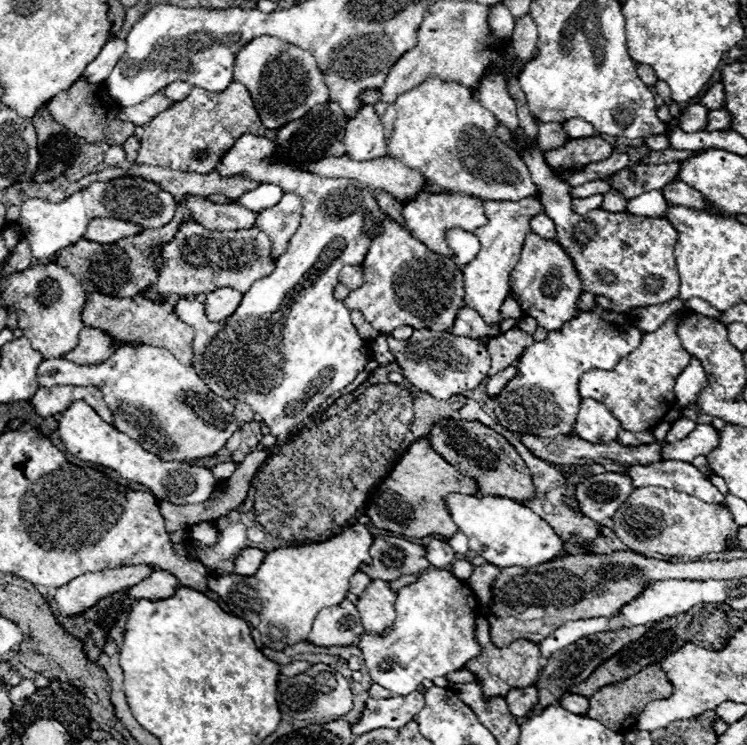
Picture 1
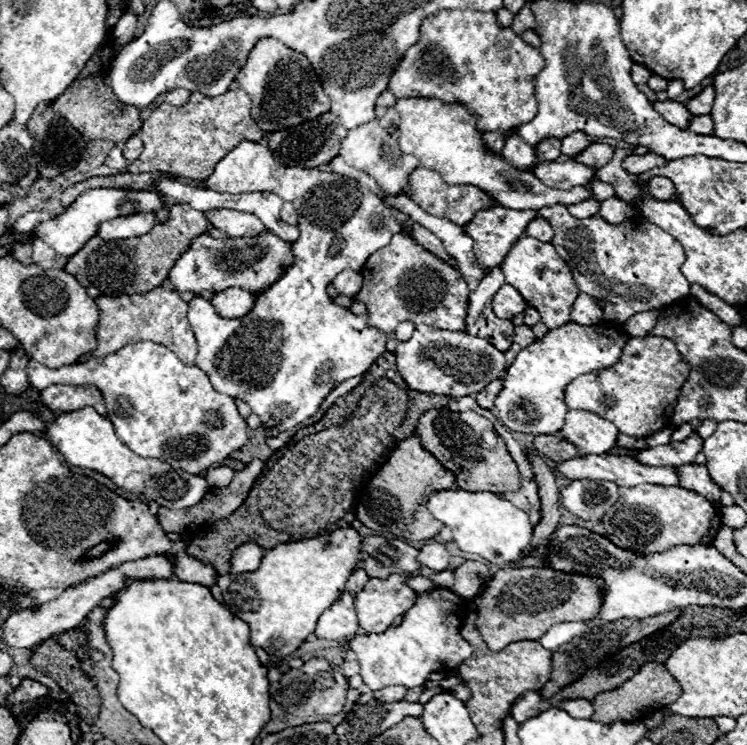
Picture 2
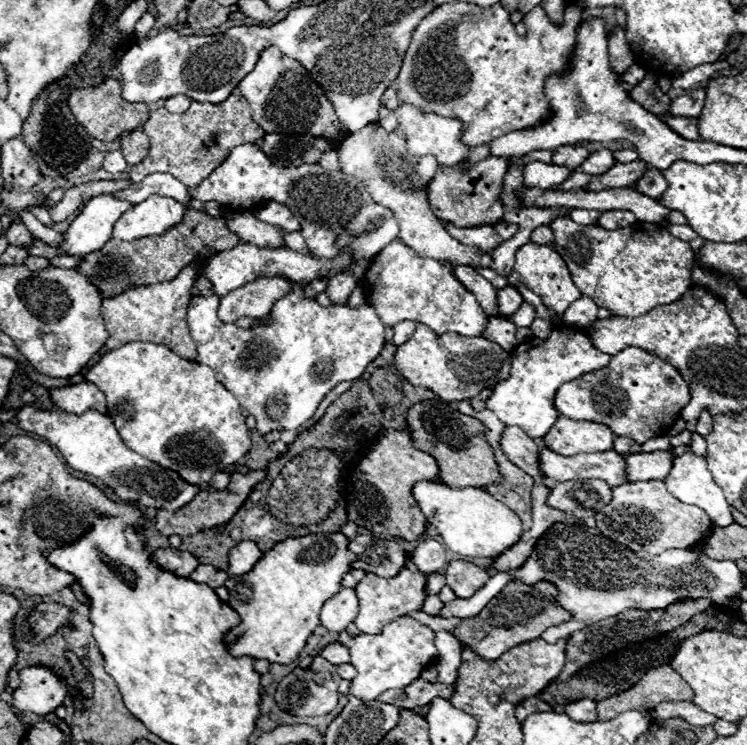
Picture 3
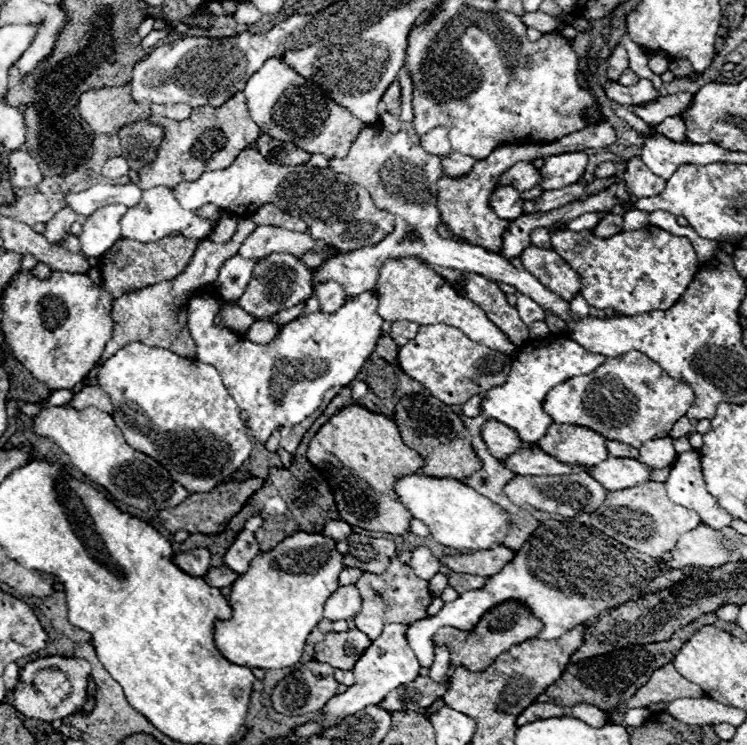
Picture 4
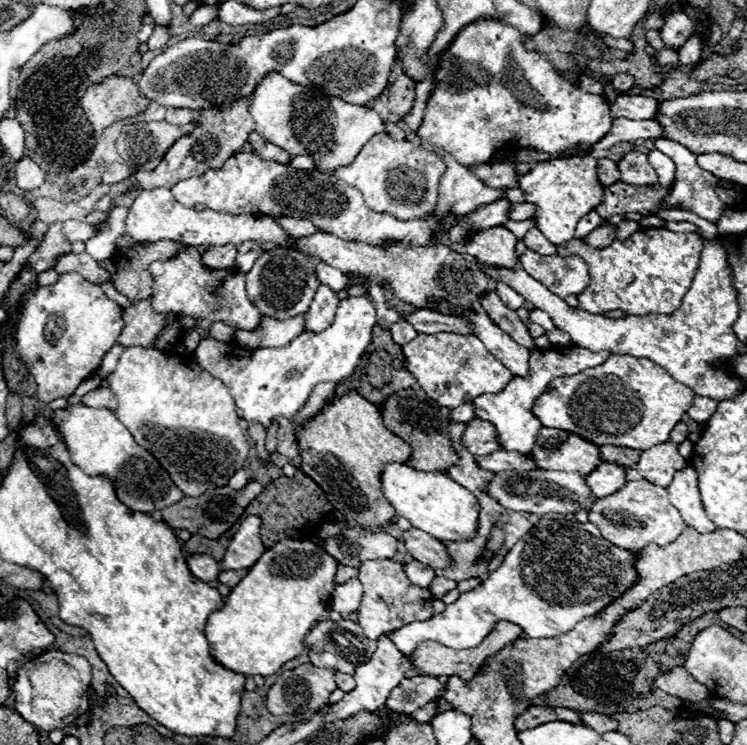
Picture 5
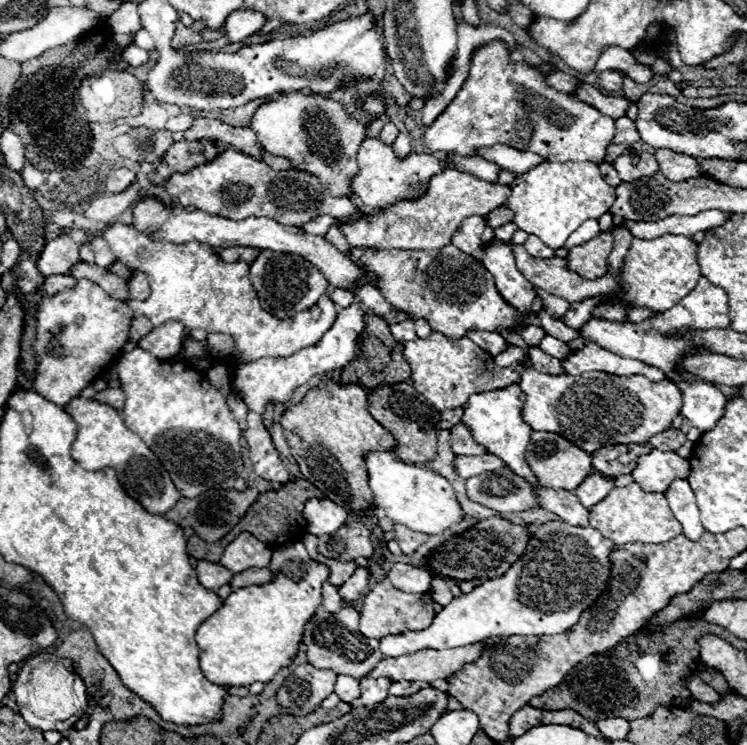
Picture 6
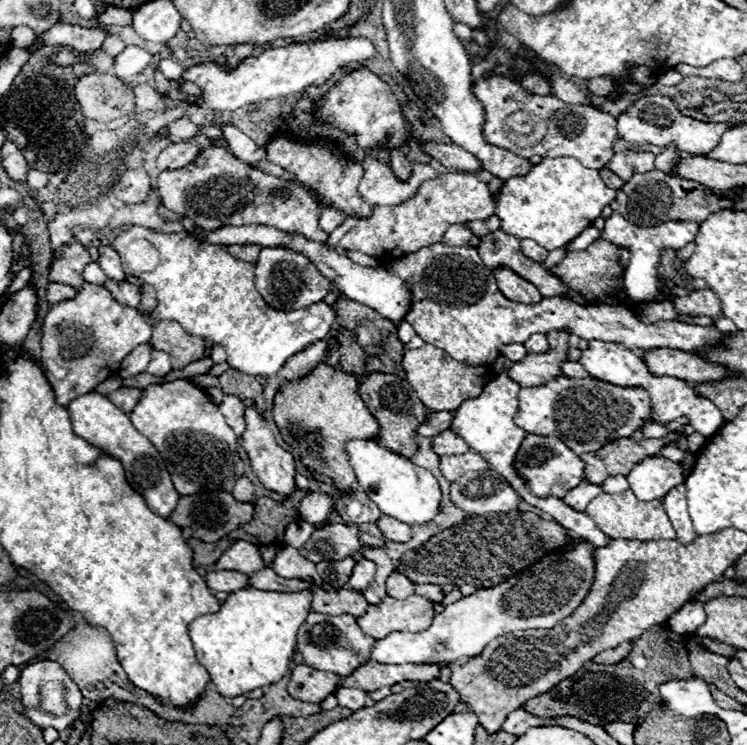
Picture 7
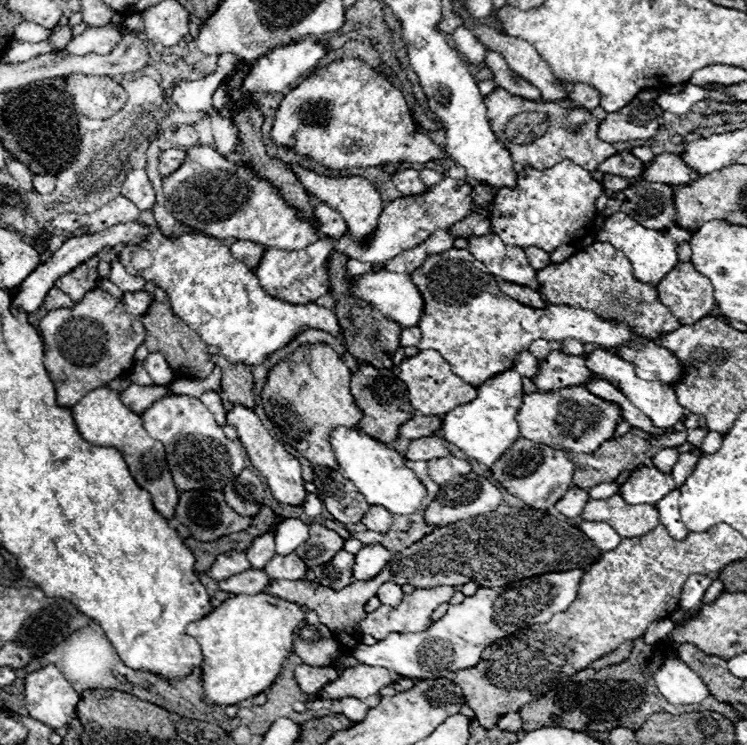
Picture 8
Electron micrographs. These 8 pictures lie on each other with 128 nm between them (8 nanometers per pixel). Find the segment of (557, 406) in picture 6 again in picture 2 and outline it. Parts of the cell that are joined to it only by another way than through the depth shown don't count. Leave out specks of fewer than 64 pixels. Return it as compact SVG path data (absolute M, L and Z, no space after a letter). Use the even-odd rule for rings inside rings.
M402 232L396 234L388 246L376 250L360 270L364 286L356 294L366 306L368 324L380 332L392 334L400 322L426 324L440 330L464 330L464 316L468 310L470 288L464 276L444 264L438 256L424 252L420 244ZM662 336L632 338L614 366L572 380L566 388L566 404L570 410L590 410L608 418L622 434L650 436L664 426L672 426L674 402L688 374L690 364L680 356L674 342Z

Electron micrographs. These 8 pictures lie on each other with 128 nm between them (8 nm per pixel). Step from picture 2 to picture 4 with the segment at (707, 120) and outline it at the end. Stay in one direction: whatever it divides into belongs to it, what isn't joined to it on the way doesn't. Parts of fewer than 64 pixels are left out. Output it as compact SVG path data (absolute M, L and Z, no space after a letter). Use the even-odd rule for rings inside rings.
M680 118L662 120L662 122L656 126L656 130L662 132L664 136L672 138L672 140L678 140L678 142L684 142L684 140L686 140L686 124L684 124L684 120L680 120Z

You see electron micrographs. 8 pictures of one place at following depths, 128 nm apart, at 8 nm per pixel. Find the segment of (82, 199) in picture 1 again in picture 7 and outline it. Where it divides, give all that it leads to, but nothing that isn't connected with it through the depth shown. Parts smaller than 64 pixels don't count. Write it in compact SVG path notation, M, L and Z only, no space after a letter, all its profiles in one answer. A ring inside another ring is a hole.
M98 246L100 258L98 264L104 270L104 274L112 280L124 280L124 270L120 266L120 256L112 246Z

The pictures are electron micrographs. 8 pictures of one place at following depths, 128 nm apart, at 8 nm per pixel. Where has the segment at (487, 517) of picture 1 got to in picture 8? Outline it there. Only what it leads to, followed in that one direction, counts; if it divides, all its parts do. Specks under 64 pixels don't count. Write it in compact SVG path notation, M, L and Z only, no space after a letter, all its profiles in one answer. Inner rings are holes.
M336 428L332 432L330 442L344 478L356 484L356 488L364 494L368 504L382 506L390 514L400 514L400 516L410 516L422 508L422 502L426 498L426 488L416 478L416 474L404 464L404 460L396 450L390 450L386 444L382 444L372 436L348 428Z

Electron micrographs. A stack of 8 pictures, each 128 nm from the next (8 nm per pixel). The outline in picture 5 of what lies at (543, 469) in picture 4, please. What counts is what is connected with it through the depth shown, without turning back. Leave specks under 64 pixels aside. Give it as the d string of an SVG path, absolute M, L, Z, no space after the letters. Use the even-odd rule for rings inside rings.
M496 450L494 454L488 456L480 456L478 464L486 470L492 472L504 472L504 470L516 470L516 472L528 472L528 470L536 470L536 462L520 452L504 452L504 450Z

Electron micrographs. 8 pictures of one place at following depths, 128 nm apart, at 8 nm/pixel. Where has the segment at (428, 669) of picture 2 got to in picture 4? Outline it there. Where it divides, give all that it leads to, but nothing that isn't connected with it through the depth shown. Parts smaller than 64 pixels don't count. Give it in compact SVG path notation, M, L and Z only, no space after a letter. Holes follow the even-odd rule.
M386 624L382 634L372 640L372 644L362 652L360 660L356 660L354 664L356 682L344 694L336 694L332 700L328 700L324 708L324 724L328 728L332 728L334 722L344 714L354 714L370 704L380 704L388 692L412 682L418 676L420 664L414 650L406 642L406 630L408 624Z

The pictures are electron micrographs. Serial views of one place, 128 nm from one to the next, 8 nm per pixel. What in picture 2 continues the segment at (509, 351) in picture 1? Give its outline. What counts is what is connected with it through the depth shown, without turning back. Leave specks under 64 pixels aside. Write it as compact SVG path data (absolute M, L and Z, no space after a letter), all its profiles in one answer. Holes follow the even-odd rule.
M516 326L516 328L514 328L512 348L508 348L508 352L504 352L504 356L506 356L506 360L508 360L506 368L512 364L512 360L516 358L516 354L518 354L522 348L526 348L528 344L532 344L534 340L536 340L536 338L534 338L534 334L532 334L532 330L530 330L528 326Z

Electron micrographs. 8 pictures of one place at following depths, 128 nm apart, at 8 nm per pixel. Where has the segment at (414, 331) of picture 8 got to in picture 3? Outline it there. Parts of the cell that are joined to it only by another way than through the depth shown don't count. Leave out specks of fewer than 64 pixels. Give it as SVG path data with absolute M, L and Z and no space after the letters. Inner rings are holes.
M400 322L398 326L394 326L394 338L392 338L392 342L394 342L396 346L404 344L404 342L414 334L414 328L416 328L414 322Z

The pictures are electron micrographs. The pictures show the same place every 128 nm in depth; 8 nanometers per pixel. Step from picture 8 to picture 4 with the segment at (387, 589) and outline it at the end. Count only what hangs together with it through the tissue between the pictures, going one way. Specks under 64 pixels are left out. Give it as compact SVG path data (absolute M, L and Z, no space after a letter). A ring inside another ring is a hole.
M418 546L412 552L410 568L416 572L416 576L420 576L424 580L430 580L440 570L440 560L432 554L432 550L428 546Z

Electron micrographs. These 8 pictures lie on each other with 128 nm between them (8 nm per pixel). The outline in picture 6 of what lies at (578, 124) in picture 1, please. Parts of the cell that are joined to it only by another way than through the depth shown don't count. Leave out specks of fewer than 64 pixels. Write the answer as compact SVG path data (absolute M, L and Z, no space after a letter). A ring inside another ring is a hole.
M542 162L536 168L528 170L528 174L520 174L514 178L514 182L510 184L512 196L508 198L508 208L512 208L516 212L514 216L514 224L518 226L518 230L524 230L528 234L538 236L546 246L558 250L566 244L568 236L588 218L600 218L604 212L608 212L608 208L614 204L616 194L614 188L606 184L606 180L600 174L600 166L592 164L592 162Z

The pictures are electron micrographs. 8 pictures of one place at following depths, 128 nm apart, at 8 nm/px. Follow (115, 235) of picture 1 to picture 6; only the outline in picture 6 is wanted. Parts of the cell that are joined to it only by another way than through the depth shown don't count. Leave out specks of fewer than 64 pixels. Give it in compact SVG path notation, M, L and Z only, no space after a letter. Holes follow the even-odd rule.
M146 196L146 198L138 200L132 208L132 226L136 230L144 232L152 240L164 240L164 242L172 242L172 244L186 244L186 242L196 240L202 244L210 244L212 248L250 246L250 248L262 248L262 250L274 250L274 252L300 254L306 260L310 260L324 274L324 278L328 280L328 284L332 288L346 288L348 290L348 284L352 284L358 278L364 282L372 282L372 278L368 278L360 266L356 266L340 250L336 250L328 240L300 232L300 228L296 228L296 226L284 226L284 224L270 220L270 218L250 216L244 220L228 220L228 218L212 216L212 214L200 212L200 210L188 212L184 206L180 206L176 202L172 206L166 206L160 200Z

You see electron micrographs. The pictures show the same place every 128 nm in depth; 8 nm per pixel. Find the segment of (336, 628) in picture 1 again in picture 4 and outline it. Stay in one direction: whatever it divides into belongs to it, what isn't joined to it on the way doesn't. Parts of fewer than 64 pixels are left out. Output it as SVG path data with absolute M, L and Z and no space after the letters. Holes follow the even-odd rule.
M340 586L324 604L324 618L330 622L352 620L360 612L360 592L356 586Z

